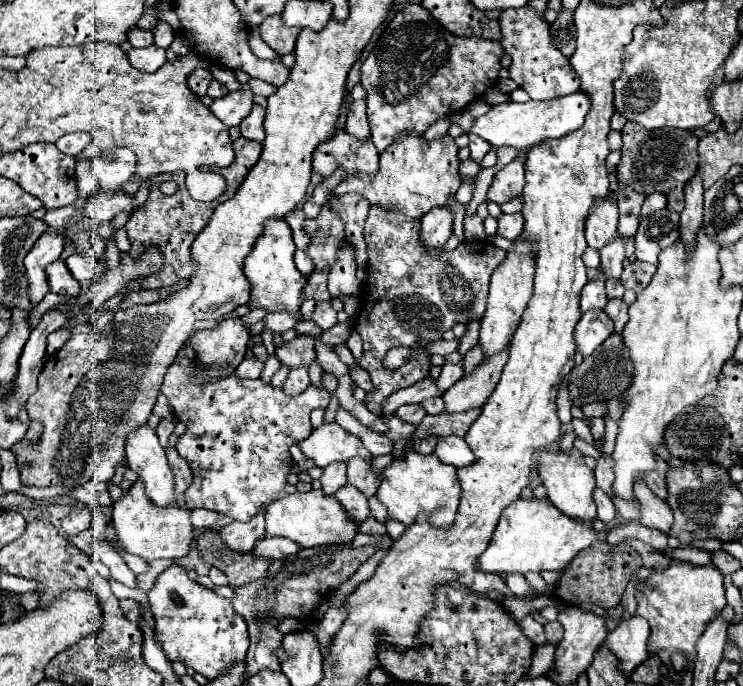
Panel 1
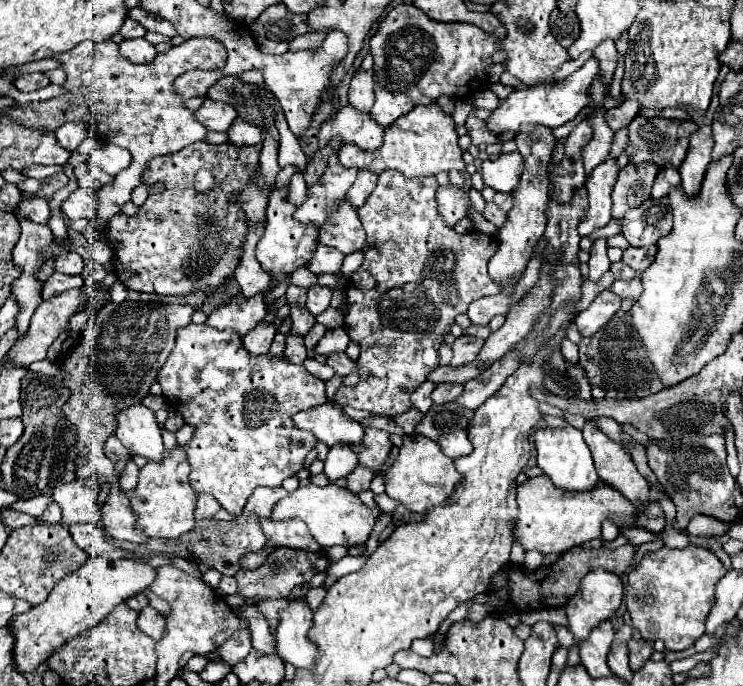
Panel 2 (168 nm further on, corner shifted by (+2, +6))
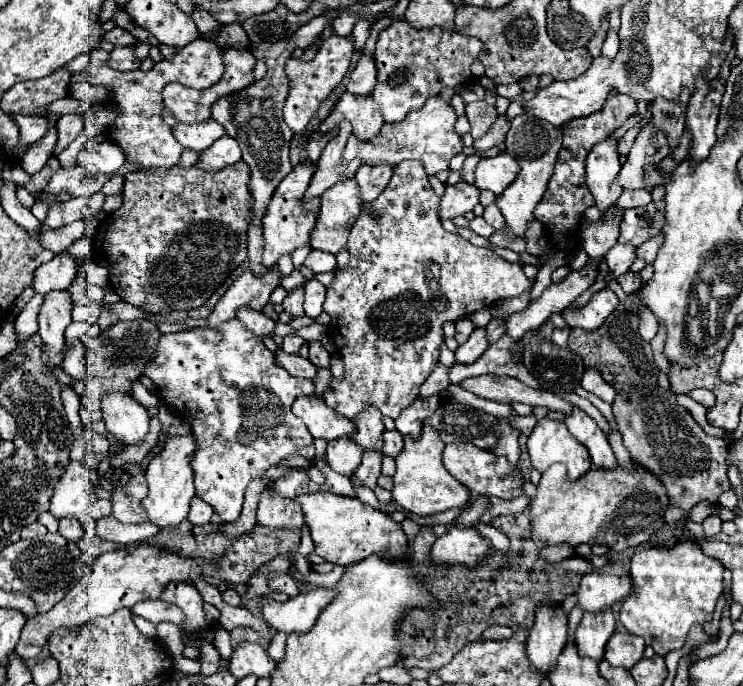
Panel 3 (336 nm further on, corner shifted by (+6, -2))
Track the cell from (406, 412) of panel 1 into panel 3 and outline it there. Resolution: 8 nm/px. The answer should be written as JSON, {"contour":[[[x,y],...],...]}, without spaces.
{"contour":[[[438,364],[438,366],[434,368],[434,372],[430,374],[430,378],[422,384],[420,396],[422,396],[422,398],[438,396],[438,394],[442,394],[442,392],[446,390],[448,384],[450,384],[450,380],[448,380],[448,368],[442,366],[442,364]]]}

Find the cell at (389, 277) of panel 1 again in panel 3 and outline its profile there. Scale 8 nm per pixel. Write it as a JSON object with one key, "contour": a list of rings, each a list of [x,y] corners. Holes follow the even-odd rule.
{"contour":[[[404,160],[394,168],[394,176],[382,196],[366,204],[364,214],[358,216],[348,236],[350,262],[346,268],[334,272],[334,282],[324,302],[324,312],[332,318],[328,336],[344,362],[344,376],[330,380],[324,400],[350,420],[354,420],[366,404],[376,406],[392,420],[398,418],[398,414],[418,398],[420,386],[438,364],[444,322],[456,322],[496,300],[514,298],[532,288],[532,282],[522,272],[522,264],[506,262],[492,250],[476,248],[462,236],[446,232],[436,212],[438,206],[440,198],[432,190],[422,162]],[[370,212],[380,212],[380,218],[372,218]]]}

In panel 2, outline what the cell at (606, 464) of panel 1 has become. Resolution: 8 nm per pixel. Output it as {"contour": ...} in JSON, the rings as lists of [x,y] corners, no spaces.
{"contour":[[[586,422],[582,434],[592,452],[600,480],[616,488],[630,502],[640,502],[644,506],[650,504],[648,484],[636,470],[632,458],[626,452],[622,452],[622,448],[616,442],[608,440],[608,436],[602,434],[594,422]]]}

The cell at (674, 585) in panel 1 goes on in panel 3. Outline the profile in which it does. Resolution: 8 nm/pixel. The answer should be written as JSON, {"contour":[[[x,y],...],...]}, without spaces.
{"contour":[[[678,540],[670,550],[666,550],[662,546],[660,548],[640,550],[640,552],[636,552],[632,556],[630,572],[632,572],[634,588],[632,588],[630,596],[622,602],[620,622],[628,628],[630,634],[642,636],[646,640],[646,644],[652,644],[656,654],[664,656],[666,652],[682,648],[684,642],[686,642],[688,630],[690,630],[690,626],[694,622],[706,624],[706,622],[712,620],[716,600],[718,600],[718,596],[722,592],[724,566],[722,566],[720,560],[706,556],[698,542],[694,542],[694,540]]]}

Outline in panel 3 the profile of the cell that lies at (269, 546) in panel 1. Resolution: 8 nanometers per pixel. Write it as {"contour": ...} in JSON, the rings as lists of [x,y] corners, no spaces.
{"contour":[[[264,488],[258,502],[258,522],[270,528],[302,528],[304,514],[296,500],[278,496],[274,488]]]}

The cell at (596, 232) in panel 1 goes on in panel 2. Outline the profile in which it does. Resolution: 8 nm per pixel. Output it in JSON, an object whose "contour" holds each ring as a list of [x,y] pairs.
{"contour":[[[608,156],[606,164],[596,166],[594,172],[590,174],[590,178],[586,180],[586,188],[588,188],[588,202],[590,208],[586,212],[586,220],[578,224],[578,232],[580,236],[588,236],[594,230],[606,226],[610,222],[610,210],[612,210],[612,188],[618,176],[618,166],[616,160]]]}

